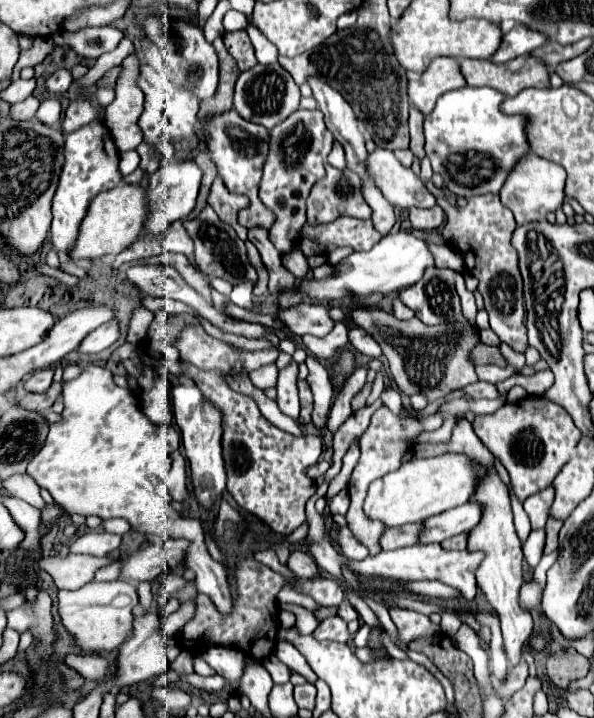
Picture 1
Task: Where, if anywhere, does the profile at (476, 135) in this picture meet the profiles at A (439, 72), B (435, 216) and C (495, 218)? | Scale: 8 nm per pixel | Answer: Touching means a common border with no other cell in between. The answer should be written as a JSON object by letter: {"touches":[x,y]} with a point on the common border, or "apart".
{"A":{"touches":[441,95]},"B":"apart","C":{"touches":[483,193]}}

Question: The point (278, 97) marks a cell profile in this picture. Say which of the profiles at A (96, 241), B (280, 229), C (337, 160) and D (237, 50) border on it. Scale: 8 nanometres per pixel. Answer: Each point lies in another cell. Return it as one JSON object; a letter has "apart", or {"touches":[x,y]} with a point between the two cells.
{"A":"apart","B":{"touches":[285,118]},"C":"apart","D":{"touches":[248,67]}}

